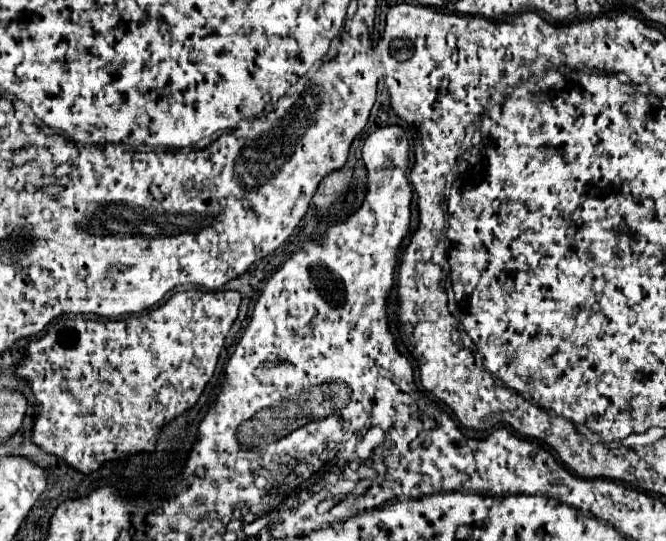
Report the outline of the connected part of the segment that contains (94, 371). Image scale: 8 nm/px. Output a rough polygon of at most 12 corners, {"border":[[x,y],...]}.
{"border":[[238,291],[58,319],[32,441],[90,473],[154,451],[210,381]]}

